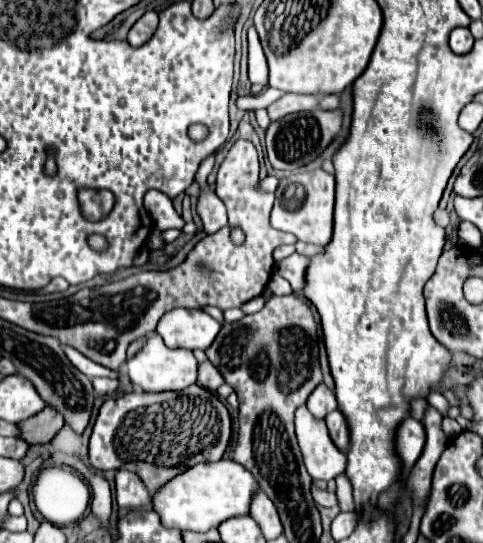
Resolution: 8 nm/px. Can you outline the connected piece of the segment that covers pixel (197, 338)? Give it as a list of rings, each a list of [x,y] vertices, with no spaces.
[[[174,308],[166,312],[156,332],[162,336],[168,348],[186,348],[186,350],[206,350],[216,334],[220,324],[208,316],[204,310],[188,310],[188,308]]]

